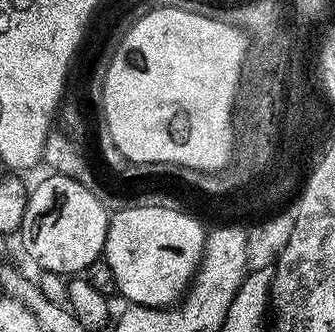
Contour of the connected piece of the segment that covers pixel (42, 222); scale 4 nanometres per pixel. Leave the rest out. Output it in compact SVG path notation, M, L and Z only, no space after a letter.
M54 174L46 177L46 180L39 181L35 186L32 185L27 210L23 214L23 222L19 229L21 244L25 247L26 254L38 264L38 269L62 274L84 273L86 268L104 253L111 212L95 198L91 189L83 187L79 182Z

